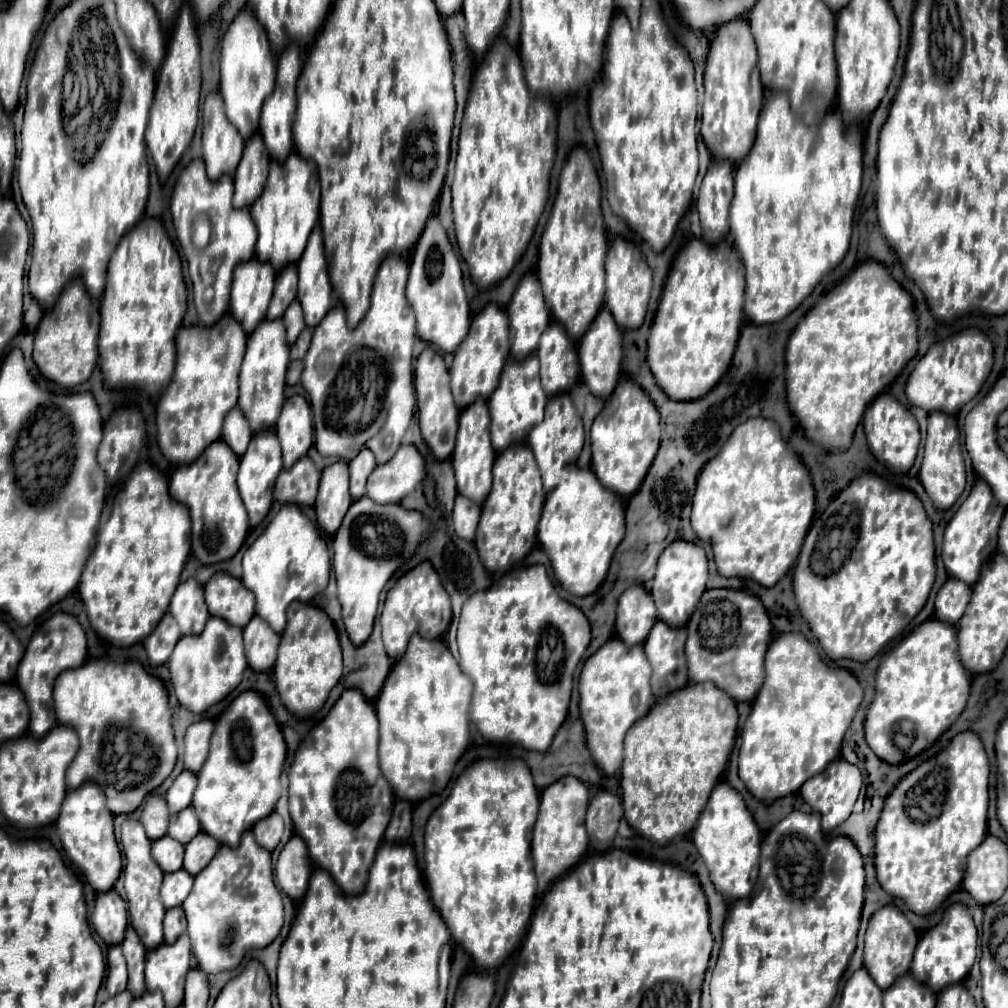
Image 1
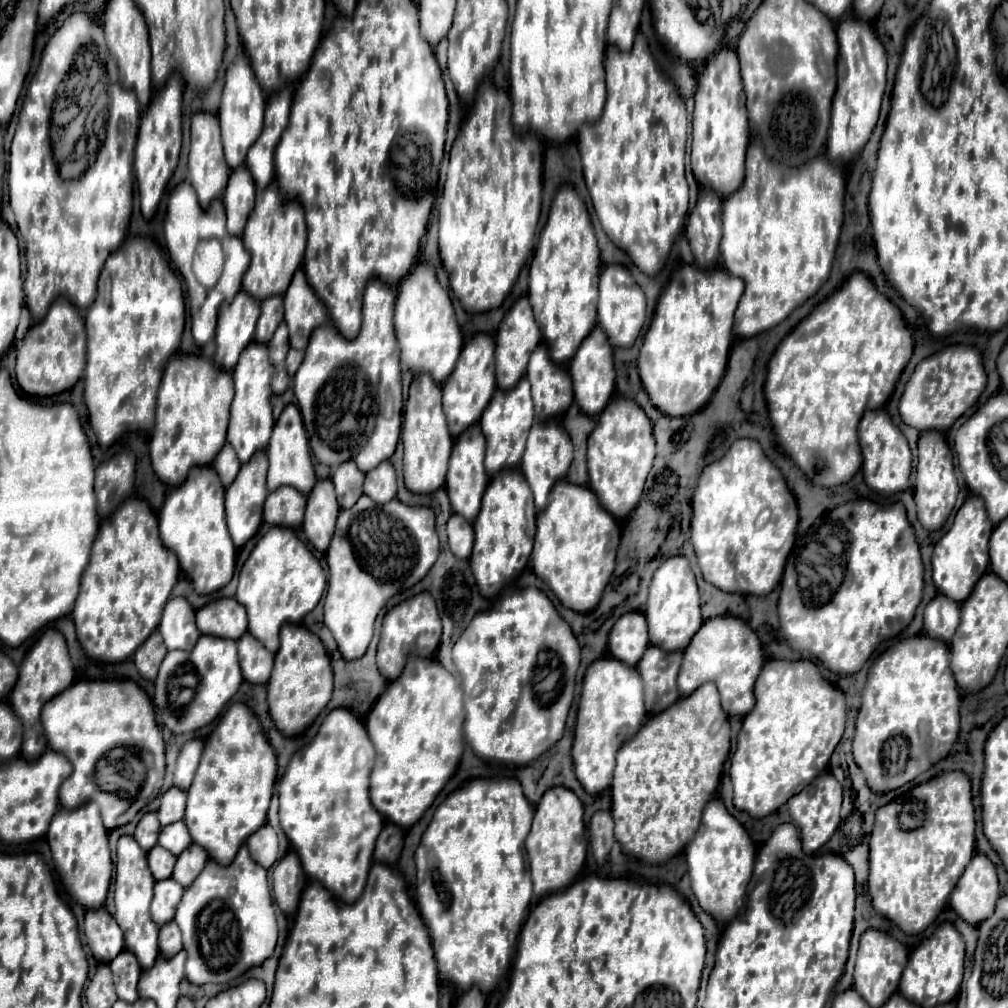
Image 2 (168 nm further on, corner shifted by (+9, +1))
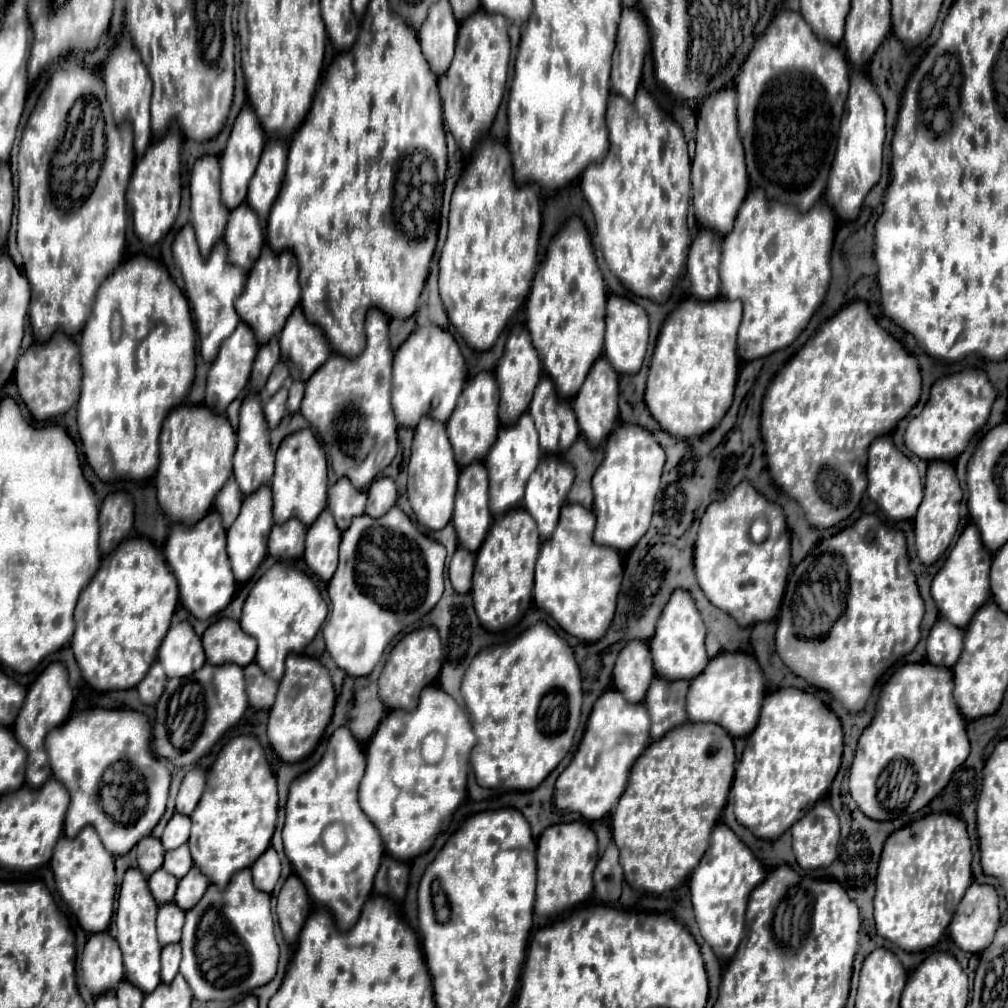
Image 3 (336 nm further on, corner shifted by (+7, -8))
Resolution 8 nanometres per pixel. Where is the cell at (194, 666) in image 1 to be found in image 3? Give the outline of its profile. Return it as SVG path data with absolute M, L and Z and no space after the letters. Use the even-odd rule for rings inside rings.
M204 663L204 667L196 673L192 673L190 677L186 679L180 679L180 677L172 677L168 679L166 683L166 689L160 697L160 701L156 703L156 725L154 725L154 741L152 741L152 747L156 751L156 755L172 761L176 767L182 767L182 765L188 765L188 763L194 763L198 761L202 755L206 755L214 743L222 737L222 733L226 729L230 729L232 725L236 725L240 721L240 717L244 715L248 707L248 697L246 697L246 689L244 689L244 673L242 673L242 667L236 665L236 663L222 663L222 665L210 665L210 663ZM188 683L198 683L202 687L202 695L204 695L204 723L202 723L202 731L198 733L198 737L192 741L192 745L184 751L184 749L176 749L170 741L170 731L168 731L168 725L166 725L166 717L168 717L168 701L174 693L178 693L184 685Z

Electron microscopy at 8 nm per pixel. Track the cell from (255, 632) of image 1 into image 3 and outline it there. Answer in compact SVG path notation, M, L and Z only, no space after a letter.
M250 663L244 667L244 675L246 675L246 691L248 691L248 699L250 705L254 709L268 709L274 703L276 691L278 691L278 683L268 677L258 663Z

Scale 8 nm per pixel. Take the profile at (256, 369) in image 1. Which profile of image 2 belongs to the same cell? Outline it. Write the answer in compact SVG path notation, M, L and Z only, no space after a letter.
M252 342L244 348L244 352L240 354L240 360L232 372L234 378L234 402L232 402L232 412L230 412L230 426L228 426L228 444L236 450L240 464L250 462L250 458L258 452L258 450L266 450L268 442L270 442L270 434L272 434L272 426L274 426L274 418L272 418L272 404L270 404L270 378L272 378L274 370L270 364L270 356L268 356L268 346L266 344L258 344Z

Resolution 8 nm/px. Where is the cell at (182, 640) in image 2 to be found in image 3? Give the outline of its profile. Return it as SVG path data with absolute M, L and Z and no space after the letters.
M188 621L172 623L164 643L160 645L158 659L164 665L168 677L188 677L206 663L206 655L200 637L194 633Z

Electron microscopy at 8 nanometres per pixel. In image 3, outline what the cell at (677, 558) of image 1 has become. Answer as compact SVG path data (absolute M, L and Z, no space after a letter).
M686 589L672 591L670 601L664 605L660 619L656 623L656 633L648 641L656 673L668 681L694 679L704 669L704 663L708 663L704 635L706 635L706 627L704 627L704 621L698 613L698 607L696 607L690 591L686 591Z

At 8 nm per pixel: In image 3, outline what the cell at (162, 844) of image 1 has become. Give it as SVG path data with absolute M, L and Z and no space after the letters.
M160 867L158 871L154 871L148 877L148 885L150 885L150 891L152 891L156 903L170 903L176 893L178 879L174 875L170 875L168 871L164 871L164 867Z

